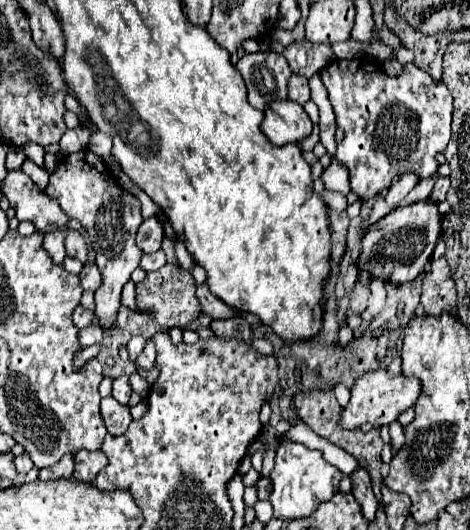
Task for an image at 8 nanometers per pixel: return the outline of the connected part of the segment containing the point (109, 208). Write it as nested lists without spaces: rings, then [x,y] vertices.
[[[80,150],[64,156],[50,176],[46,194],[60,204],[68,218],[80,220],[80,224],[88,232],[90,246],[96,250],[96,266],[104,278],[104,284],[96,292],[94,314],[98,316],[98,324],[102,328],[112,326],[120,306],[122,286],[130,280],[130,274],[138,268],[142,256],[134,238],[138,226],[144,220],[140,214],[140,202],[134,202],[136,198],[118,186],[110,172],[106,172],[106,164],[102,162],[102,158],[90,150]]]

